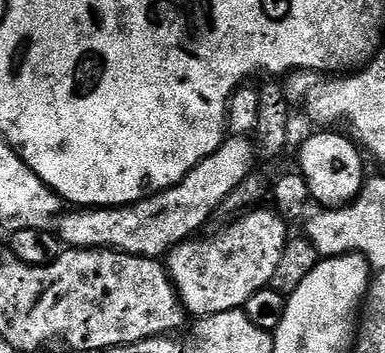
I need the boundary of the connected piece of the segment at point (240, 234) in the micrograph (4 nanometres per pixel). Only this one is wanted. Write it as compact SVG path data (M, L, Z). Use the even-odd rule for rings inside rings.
M250 210L231 219L216 235L204 234L178 243L166 256L167 273L188 316L206 317L246 308L249 297L270 284L281 253L285 253L289 223L277 210L263 210Z

